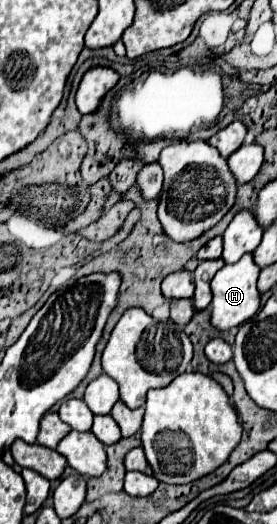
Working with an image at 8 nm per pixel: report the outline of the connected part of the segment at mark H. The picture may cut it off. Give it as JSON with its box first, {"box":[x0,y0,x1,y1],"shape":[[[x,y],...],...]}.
{"box":[211,253,261,329],"shape":[[[245,253],[237,263],[225,265],[215,273],[211,279],[211,291],[213,291],[213,301],[211,301],[211,323],[217,329],[231,329],[237,327],[245,321],[249,321],[261,307],[261,293],[257,289],[257,279],[259,279],[259,265],[253,261],[253,253]]]}

